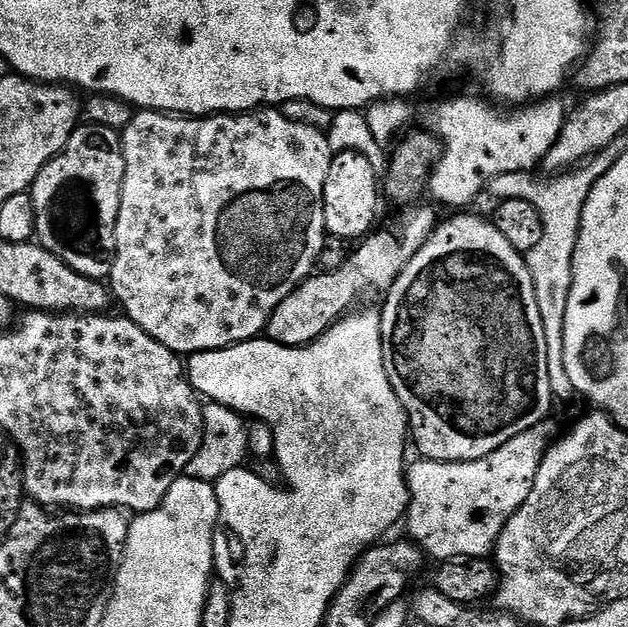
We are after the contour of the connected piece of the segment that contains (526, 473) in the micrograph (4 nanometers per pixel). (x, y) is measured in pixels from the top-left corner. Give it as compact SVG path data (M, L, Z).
M549 422L537 424L531 430L511 438L511 442L499 446L499 450L478 460L464 460L454 464L446 464L444 460L424 458L417 458L414 464L412 461L407 468L409 482L408 539L416 544L426 557L433 559L434 556L437 562L471 556L488 557L497 547L497 539L503 526L507 526L507 522L521 509L523 502L527 502L527 494L531 494L531 490L535 486L539 466L554 439L551 424Z

